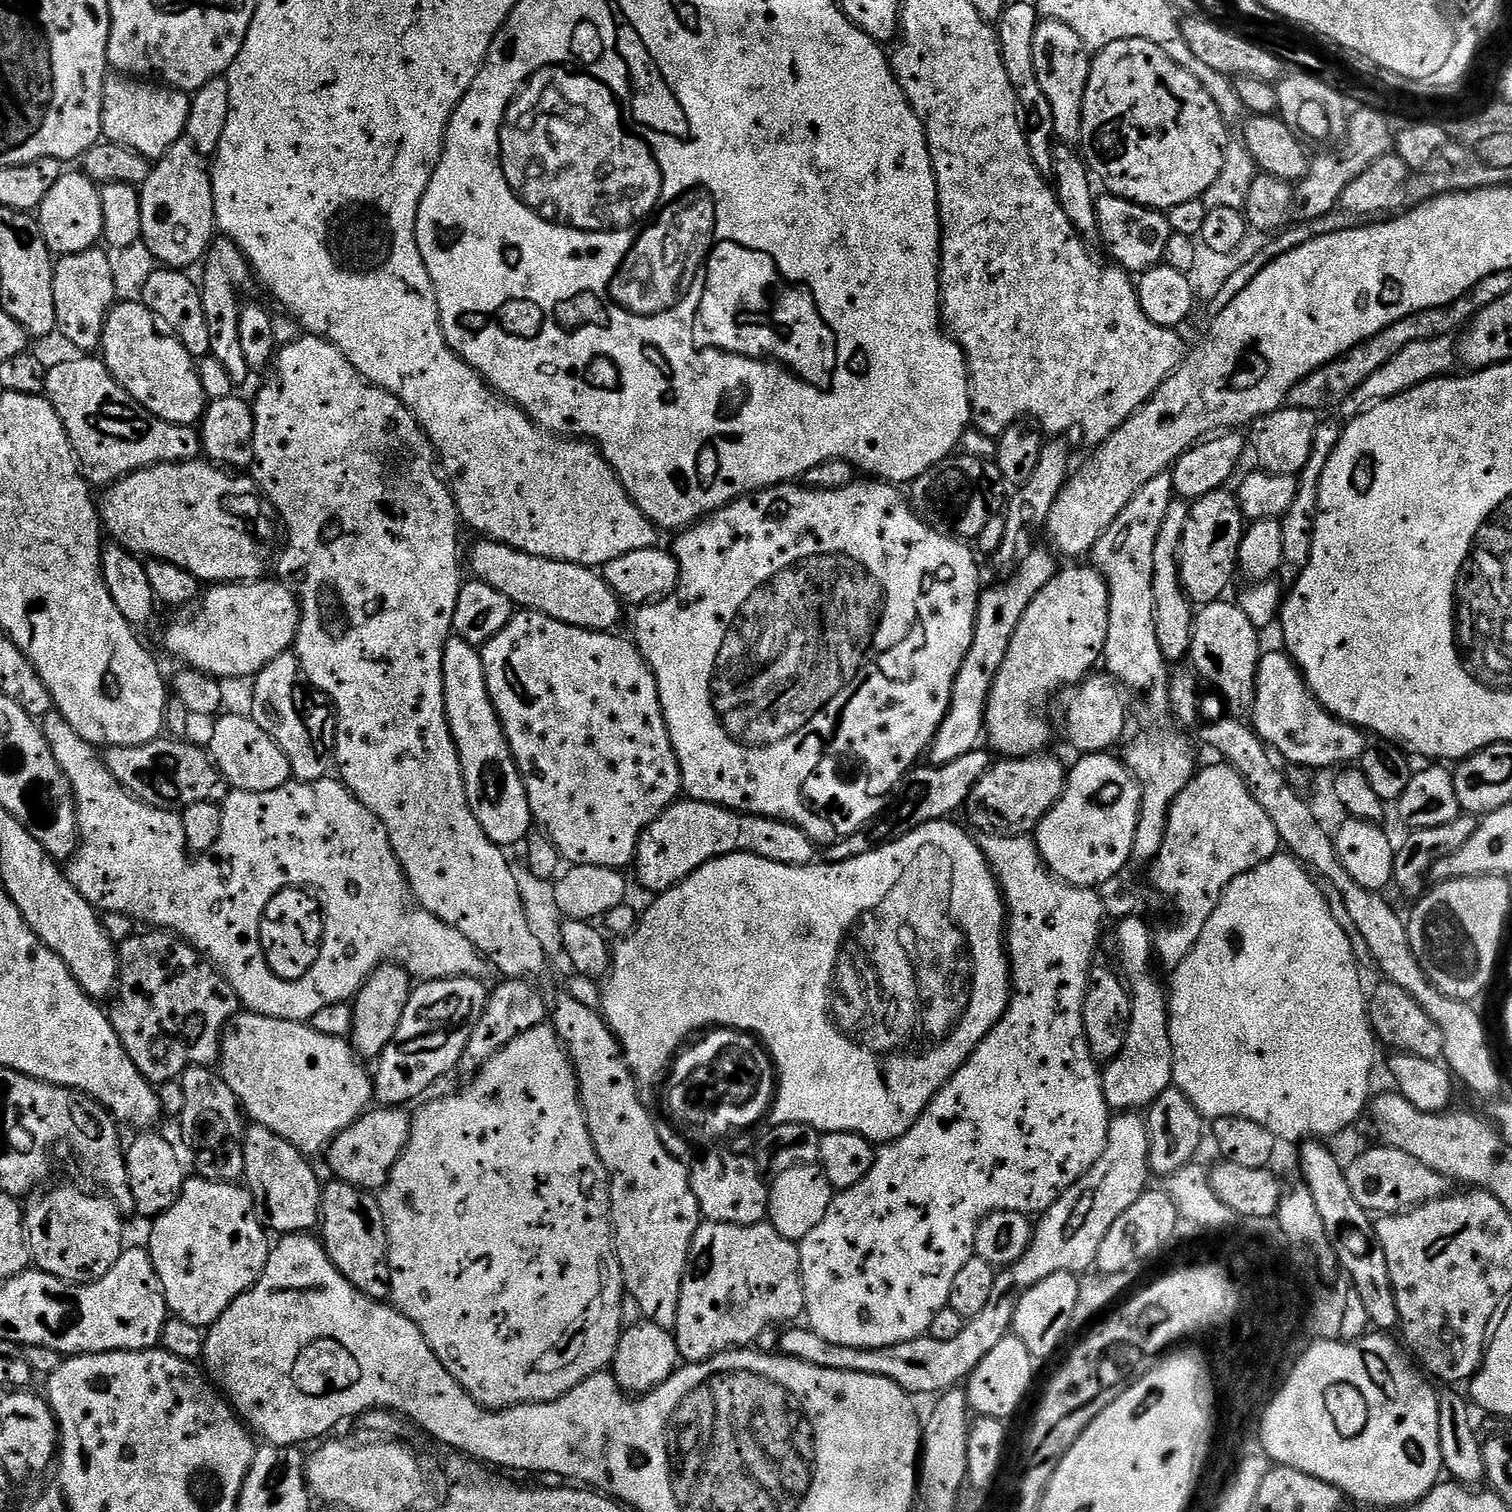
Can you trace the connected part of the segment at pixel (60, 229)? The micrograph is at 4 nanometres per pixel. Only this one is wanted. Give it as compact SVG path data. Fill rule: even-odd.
M65 171L64 176L54 182L50 194L46 194L46 198L40 203L38 219L42 238L46 238L46 246L54 254L69 256L97 247L104 235L100 188L83 171Z

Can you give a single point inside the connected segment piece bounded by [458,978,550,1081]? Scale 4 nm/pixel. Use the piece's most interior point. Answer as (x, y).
(515, 1007)

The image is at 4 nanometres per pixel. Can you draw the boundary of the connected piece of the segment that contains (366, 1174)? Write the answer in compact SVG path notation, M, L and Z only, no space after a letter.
M376 1106L342 1134L338 1134L327 1149L328 1164L337 1181L366 1192L379 1193L390 1178L390 1170L398 1162L412 1133L412 1116L400 1106Z

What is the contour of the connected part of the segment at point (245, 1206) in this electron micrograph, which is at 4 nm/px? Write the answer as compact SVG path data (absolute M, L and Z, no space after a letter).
M193 1175L185 1179L178 1202L174 1202L174 1206L170 1206L170 1210L161 1216L155 1217L151 1221L152 1229L148 1232L146 1247L162 1282L169 1313L175 1319L190 1322L190 1326L201 1330L211 1328L213 1322L243 1292L250 1291L256 1285L268 1261L269 1233L258 1215L258 1205L253 1195L247 1187L240 1186L236 1182L206 1180L203 1176Z

